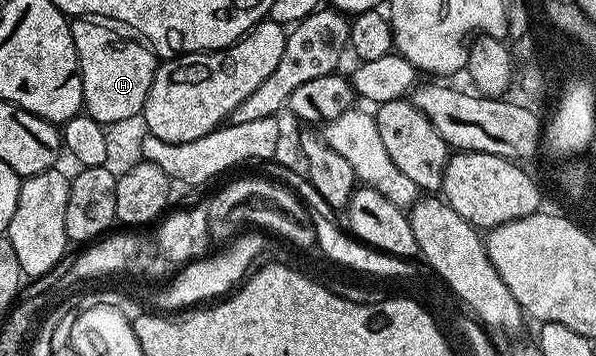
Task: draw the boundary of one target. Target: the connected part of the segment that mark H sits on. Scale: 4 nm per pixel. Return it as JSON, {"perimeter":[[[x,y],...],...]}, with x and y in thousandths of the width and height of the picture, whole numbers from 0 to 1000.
{"perimeter":[[[128,53],[119,73],[146,326],[174,354],[240,320],[245,267],[262,208],[262,152],[240,112],[220,115],[200,93],[200,79],[168,53]]]}

